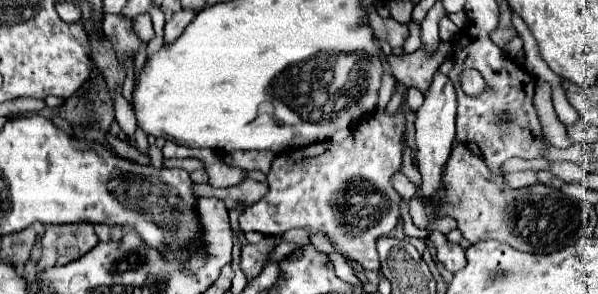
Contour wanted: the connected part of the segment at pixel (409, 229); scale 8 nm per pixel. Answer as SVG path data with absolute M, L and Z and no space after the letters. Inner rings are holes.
M401 203L401 219L403 219L403 233L407 235L407 237L421 237L421 239L425 239L427 237L427 231L423 231L423 229L417 229L415 225L413 225L413 221L411 221L411 215L409 215L409 207L405 205L405 203Z

